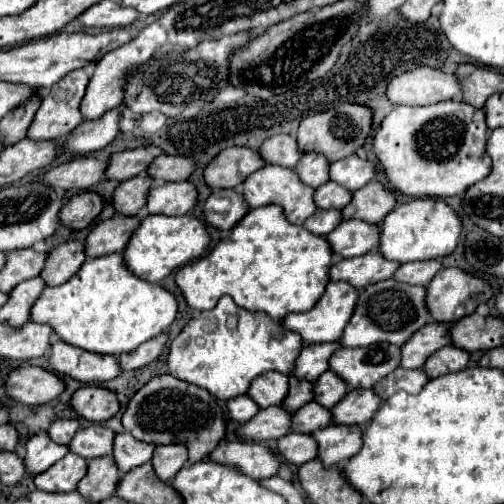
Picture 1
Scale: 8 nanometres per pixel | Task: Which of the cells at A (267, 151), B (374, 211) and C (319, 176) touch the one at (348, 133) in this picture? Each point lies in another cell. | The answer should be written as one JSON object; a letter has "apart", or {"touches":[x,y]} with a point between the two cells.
{"A":{"touches":[296,145]},"B":"apart","C":{"touches":[319,153]}}

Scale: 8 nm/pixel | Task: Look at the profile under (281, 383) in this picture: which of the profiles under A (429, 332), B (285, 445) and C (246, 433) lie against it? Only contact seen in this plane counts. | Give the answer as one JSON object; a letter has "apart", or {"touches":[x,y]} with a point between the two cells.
{"A":"apart","B":"apart","C":{"touches":[269,405]}}

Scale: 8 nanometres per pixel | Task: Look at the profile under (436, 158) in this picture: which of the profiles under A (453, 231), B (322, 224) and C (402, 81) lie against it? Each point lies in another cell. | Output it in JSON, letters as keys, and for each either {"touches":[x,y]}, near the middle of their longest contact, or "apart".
{"A":{"touches":[429,197]},"B":"apart","C":{"touches":[427,104]}}

